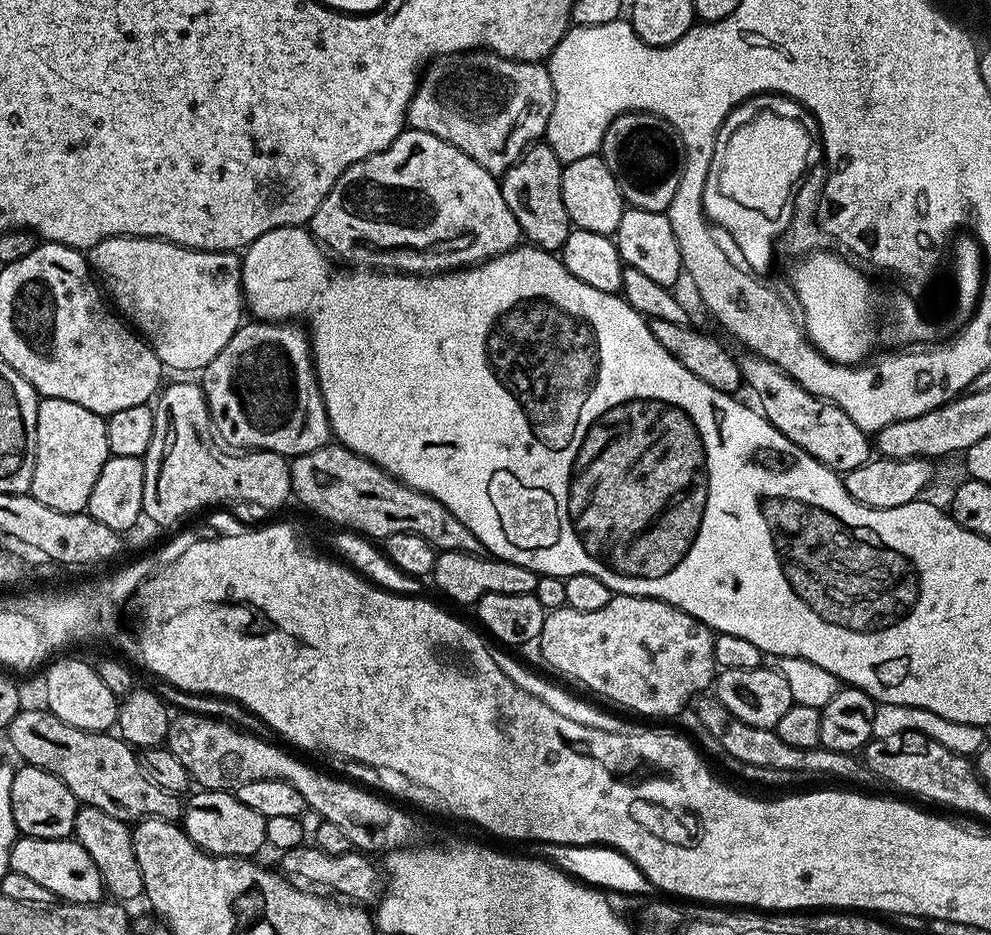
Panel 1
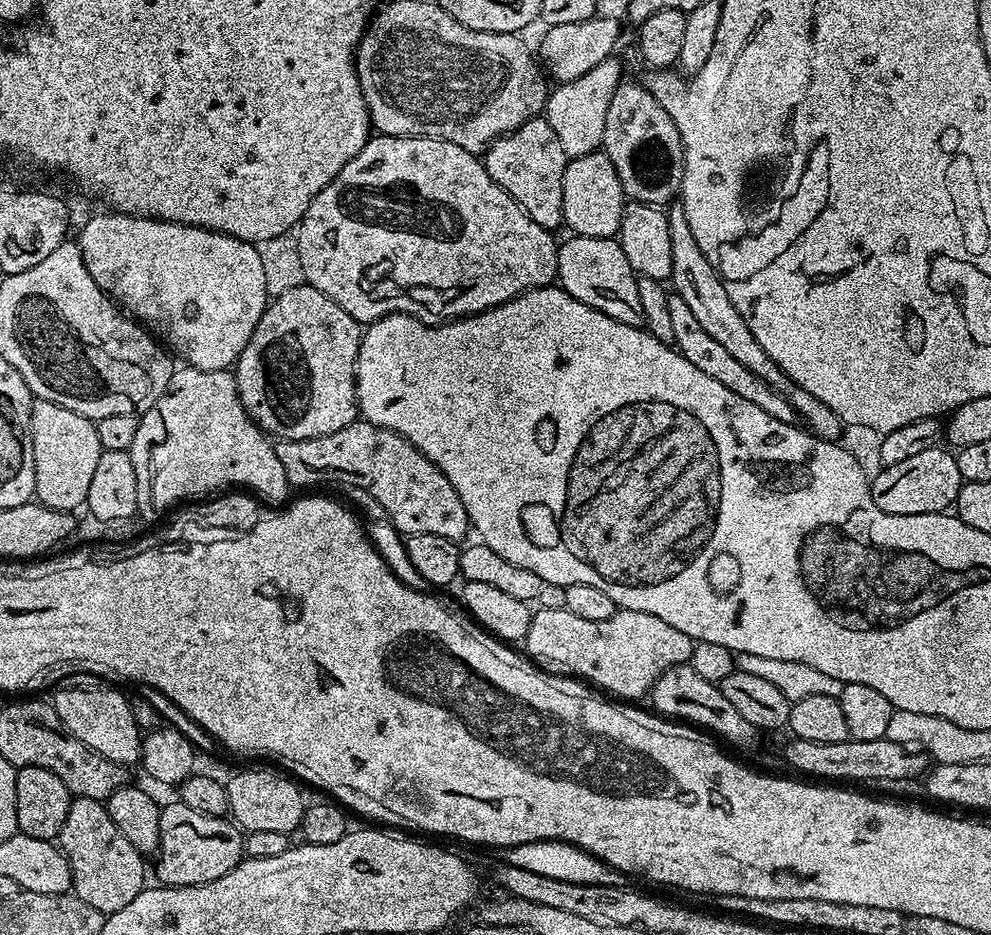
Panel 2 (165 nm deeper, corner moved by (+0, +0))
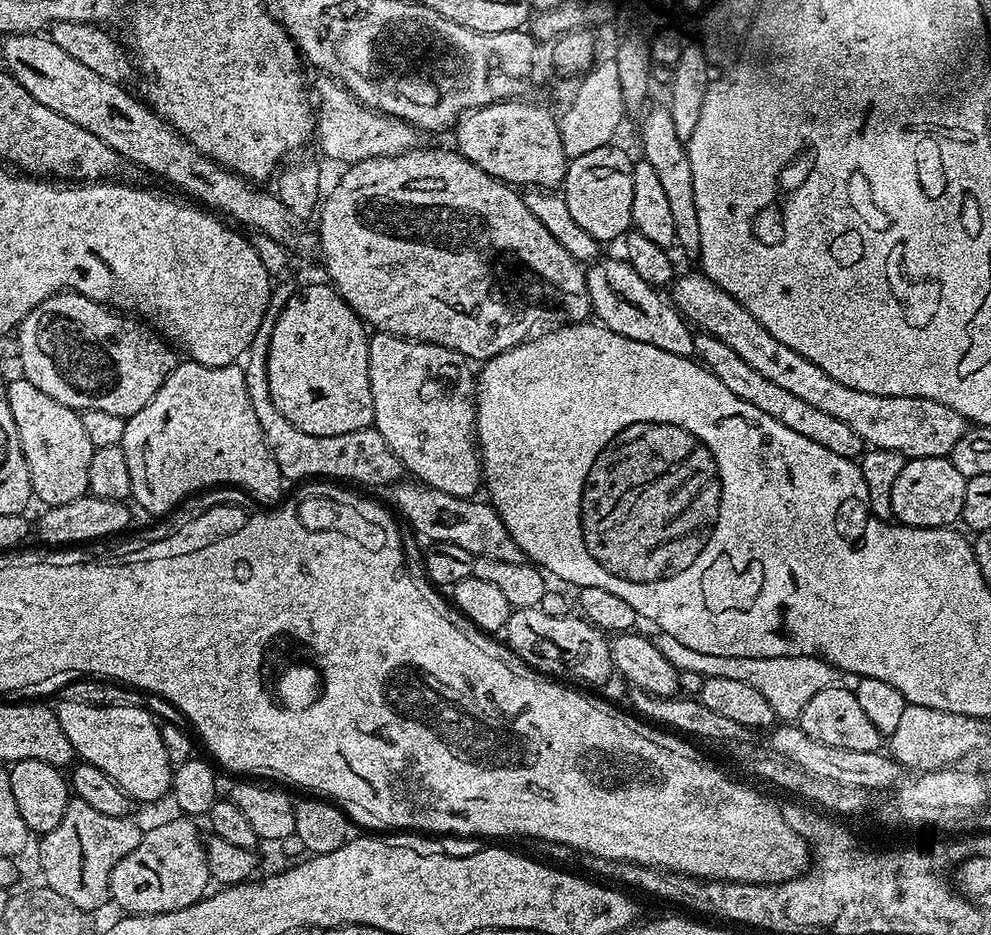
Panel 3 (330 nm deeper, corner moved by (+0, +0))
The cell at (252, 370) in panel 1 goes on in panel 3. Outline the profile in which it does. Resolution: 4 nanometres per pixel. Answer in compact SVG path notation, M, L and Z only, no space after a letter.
M331 283L308 284L305 288L297 287L286 307L282 310L281 316L274 326L274 334L270 338L268 347L268 385L270 394L274 398L274 406L282 415L298 430L306 430L306 434L315 436L333 436L334 434L350 434L350 430L362 430L371 428L374 424L374 398L370 394L370 374L368 373L368 338L366 325L356 311L353 310L345 300L340 297L340 293L332 287Z

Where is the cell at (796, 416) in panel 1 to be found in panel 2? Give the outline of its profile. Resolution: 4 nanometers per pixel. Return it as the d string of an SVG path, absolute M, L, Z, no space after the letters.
M676 202L667 209L668 225L670 226L670 254L674 254L674 266L672 267L672 279L670 288L675 295L686 302L686 306L694 313L694 319L702 325L702 330L718 342L718 346L723 346L737 362L742 362L746 370L754 370L758 378L762 378L776 392L781 392L790 402L790 406L795 410L797 417L802 421L803 427L820 440L831 440L833 442L841 439L842 425L838 414L826 406L826 402L818 402L814 394L806 394L796 385L791 378L758 346L758 338L750 334L748 320L734 310L734 302L730 294L726 294L726 286L722 278L710 266L706 254L702 254L702 249L698 247L698 242L694 239L693 232L690 231L690 222L686 220L686 210L683 204Z

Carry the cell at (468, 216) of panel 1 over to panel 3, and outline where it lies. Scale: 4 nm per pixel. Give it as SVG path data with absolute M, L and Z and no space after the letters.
M417 146L410 149L409 152L403 152L397 156L375 156L351 165L347 169L348 173L333 186L332 193L329 196L327 193L323 197L318 208L318 221L320 220L318 252L319 255L324 255L324 268L328 271L329 276L327 279L332 287L340 293L340 297L356 311L356 315L364 321L365 325L381 332L403 336L406 340L437 344L472 362L475 360L483 362L494 358L498 354L518 346L520 341L529 339L530 336L530 333L525 330L524 324L520 324L520 328L516 328L516 332L508 332L508 328L504 328L504 324L516 324L516 320L520 320L520 316L512 316L512 312L520 312L520 308L512 308L512 303L515 303L516 300L500 300L500 296L504 296L504 288L500 288L500 284L496 284L496 280L501 280L505 267L511 268L512 276L516 276L516 268L520 268L520 272L524 272L524 276L532 276L532 272L540 272L540 288L544 288L544 296L548 296L548 300L552 300L552 304L556 304L556 308L564 308L564 313L568 315L569 321L587 321L592 312L592 304L588 300L588 291L584 282L585 269L582 267L581 261L571 256L558 242L558 238L554 238L554 234L550 234L550 230L546 230L546 226L542 226L542 222L538 222L538 218L534 218L530 206L526 206L523 195L515 187L506 185L490 174L486 174L486 170L482 170L477 164L470 162L455 150L447 152L444 148L424 147Z

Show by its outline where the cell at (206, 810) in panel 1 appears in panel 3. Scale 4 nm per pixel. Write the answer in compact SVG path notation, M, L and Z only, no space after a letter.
M179 819L156 824L149 832L147 829L138 846L114 866L114 874L110 874L110 900L121 908L121 913L153 916L182 910L204 899L209 891L212 875L208 869L205 837L200 837L195 819Z

